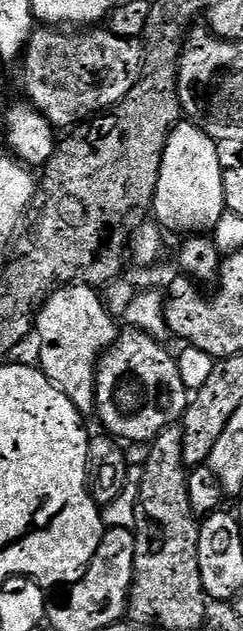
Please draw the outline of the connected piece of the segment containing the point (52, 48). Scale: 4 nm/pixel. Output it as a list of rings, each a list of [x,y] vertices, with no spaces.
[[[39,26],[32,32],[27,47],[23,49],[23,92],[26,103],[41,113],[56,130],[71,130],[96,114],[115,107],[133,90],[143,75],[145,48],[138,39],[126,40],[106,30],[83,30],[80,36],[70,36],[70,31],[55,26]]]

